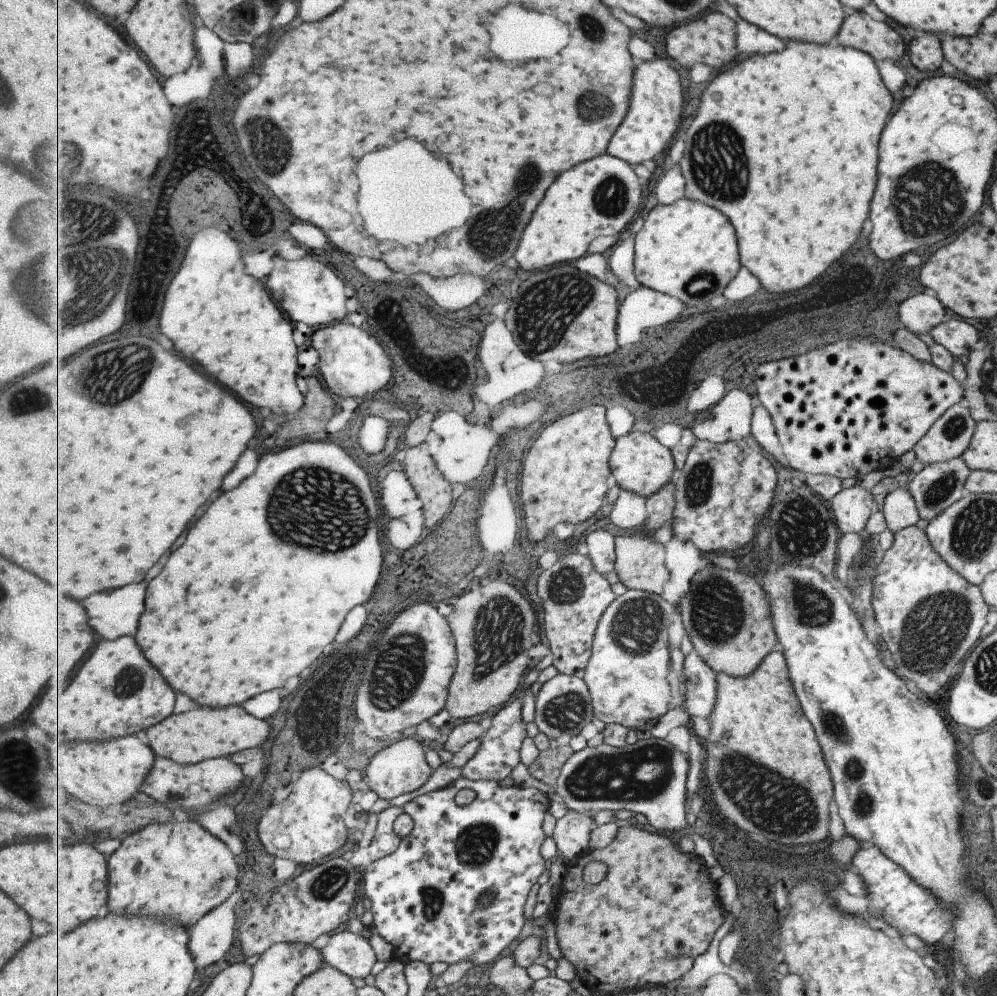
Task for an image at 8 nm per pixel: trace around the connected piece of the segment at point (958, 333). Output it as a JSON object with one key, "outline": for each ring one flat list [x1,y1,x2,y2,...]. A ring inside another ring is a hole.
{"outline":[[949,316,931,329,929,335,935,344,941,345,947,352,958,357,962,354,968,355,969,351,979,346,981,340,973,326,950,319]]}

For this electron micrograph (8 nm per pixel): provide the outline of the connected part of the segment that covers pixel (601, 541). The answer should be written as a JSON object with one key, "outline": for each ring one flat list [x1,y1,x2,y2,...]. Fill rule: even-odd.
{"outline":[[606,529,592,532,586,538,583,548,599,574,605,575,611,570,615,571,616,537,611,532,607,532]]}

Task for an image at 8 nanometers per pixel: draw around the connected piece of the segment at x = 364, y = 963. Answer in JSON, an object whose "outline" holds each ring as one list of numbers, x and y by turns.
{"outline":[[342,931,329,937,325,947,319,949,325,964,336,967,351,978,365,978,377,962,377,954,369,940,357,933]]}

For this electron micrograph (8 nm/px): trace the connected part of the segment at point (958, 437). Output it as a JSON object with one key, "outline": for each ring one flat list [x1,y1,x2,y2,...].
{"outline":[[965,403,952,404,913,446,915,461,928,465,959,457,967,448,975,425]]}

